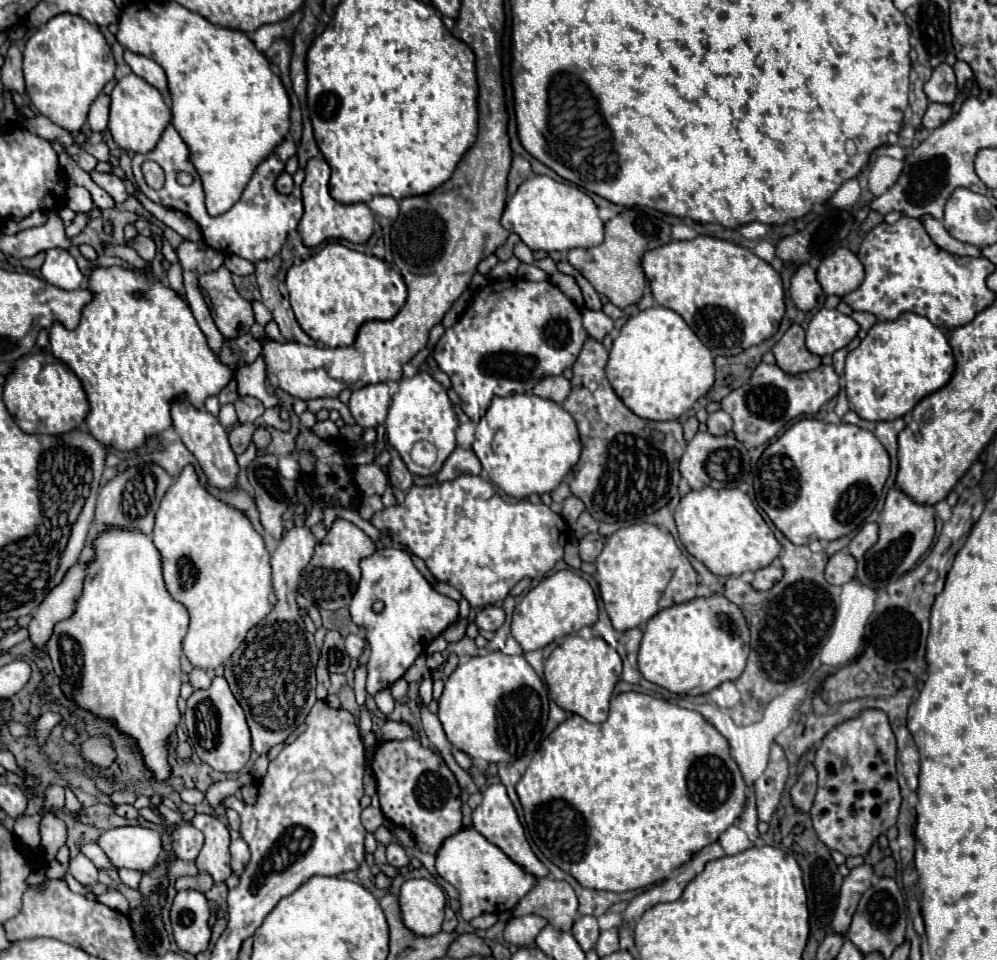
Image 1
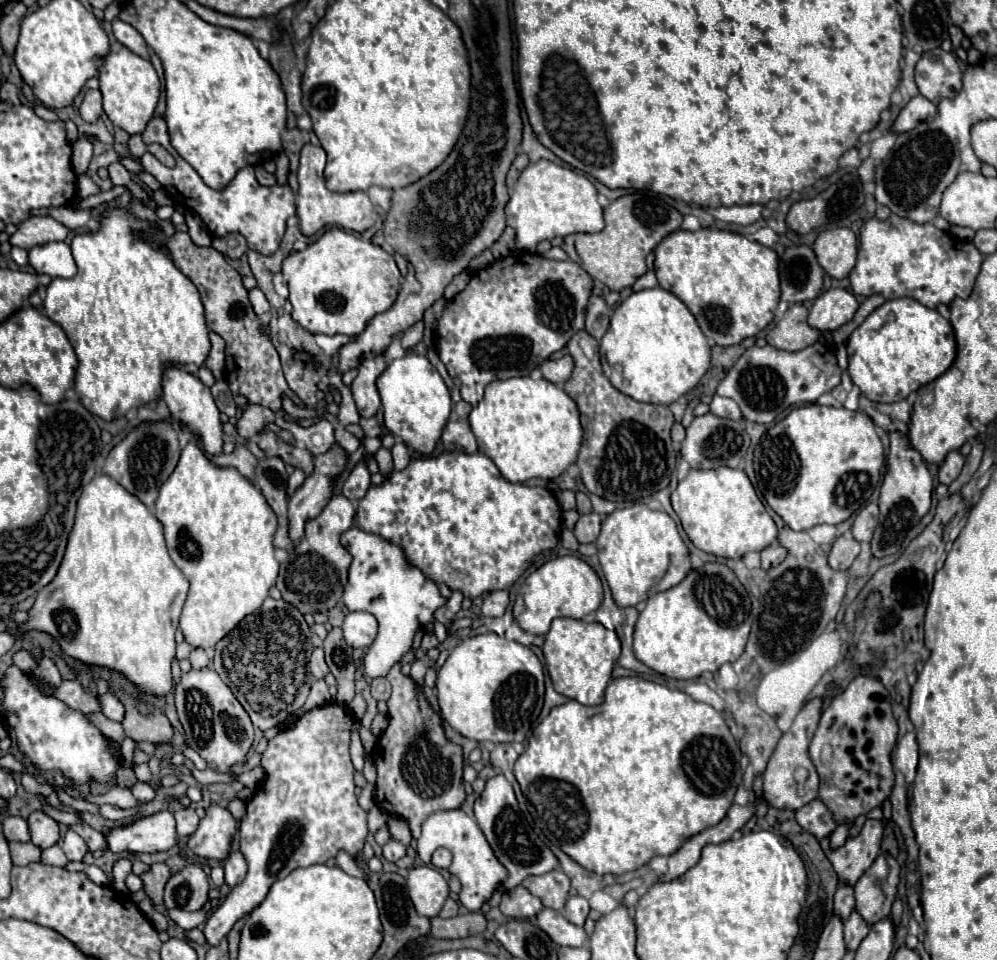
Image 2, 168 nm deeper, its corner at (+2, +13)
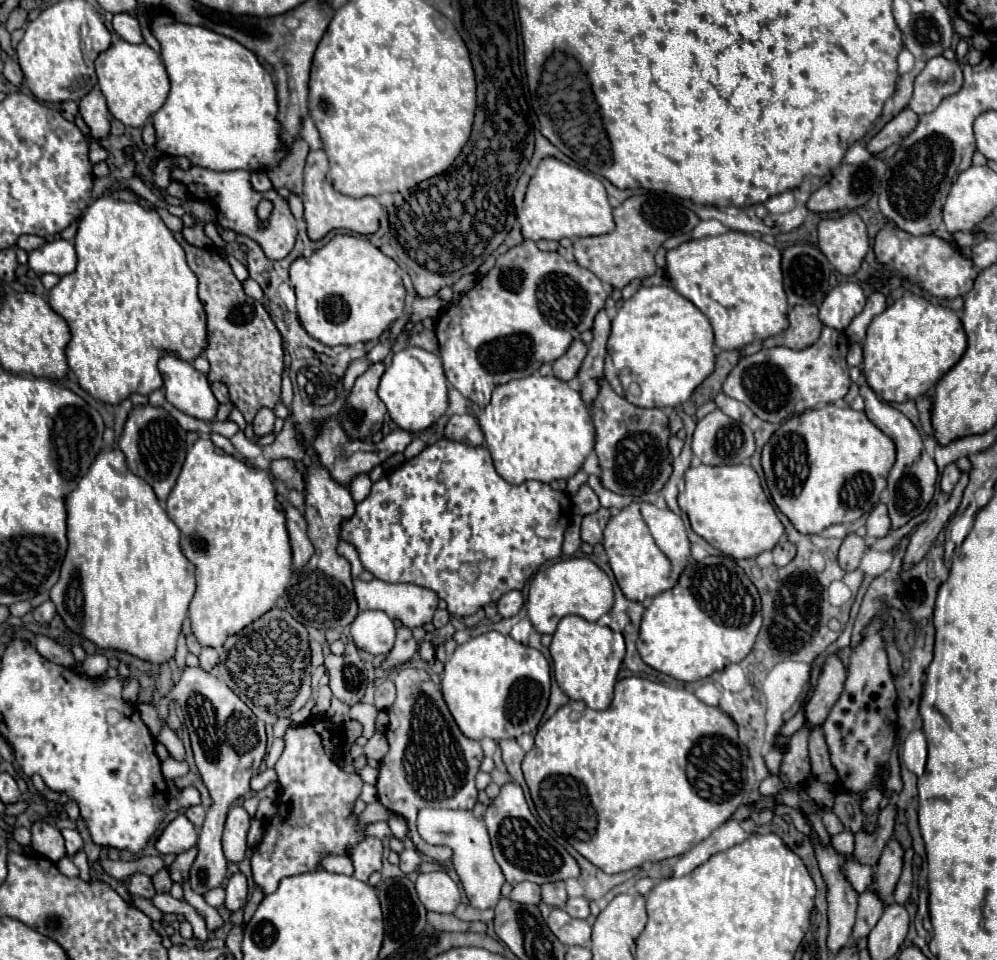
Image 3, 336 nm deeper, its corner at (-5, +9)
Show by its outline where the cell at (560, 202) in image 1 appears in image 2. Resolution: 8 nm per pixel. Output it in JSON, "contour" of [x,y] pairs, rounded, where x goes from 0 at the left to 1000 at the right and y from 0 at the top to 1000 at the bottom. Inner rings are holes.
{"contour":[[[551,167],[531,171],[507,215],[509,233],[517,238],[517,256],[521,263],[537,263],[537,254],[543,250],[555,250],[559,246],[571,246],[577,242],[603,242],[605,240],[605,217],[599,210],[599,198],[589,183],[559,173]]]}

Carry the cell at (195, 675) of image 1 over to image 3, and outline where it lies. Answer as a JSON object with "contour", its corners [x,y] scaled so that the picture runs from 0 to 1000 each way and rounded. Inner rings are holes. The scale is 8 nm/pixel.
{"contour":[[[203,675],[203,679],[201,679],[199,685],[201,685],[201,694],[207,700],[211,700],[219,692],[219,679],[215,675]]]}

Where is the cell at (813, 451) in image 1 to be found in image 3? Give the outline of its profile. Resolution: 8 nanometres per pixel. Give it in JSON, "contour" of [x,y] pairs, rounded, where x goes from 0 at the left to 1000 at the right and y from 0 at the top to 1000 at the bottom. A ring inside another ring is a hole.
{"contour":[[[828,421],[788,438],[770,458],[764,469],[764,488],[768,494],[770,510],[784,535],[792,540],[796,550],[804,556],[822,556],[835,546],[857,544],[873,533],[889,508],[889,498],[899,479],[897,460],[879,446],[867,429],[855,425],[841,425]]]}

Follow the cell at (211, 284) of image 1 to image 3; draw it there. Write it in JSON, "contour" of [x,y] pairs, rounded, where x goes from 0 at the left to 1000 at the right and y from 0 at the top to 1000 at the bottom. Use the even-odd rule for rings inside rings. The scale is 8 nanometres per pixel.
{"contour":[[[181,244],[179,252],[187,260],[187,271],[199,290],[199,308],[205,315],[209,338],[209,360],[205,371],[211,377],[209,398],[223,398],[231,408],[231,419],[251,442],[261,425],[275,425],[281,417],[283,396],[283,350],[275,340],[263,315],[245,306],[241,292],[235,288],[227,271],[213,258],[197,258]]]}

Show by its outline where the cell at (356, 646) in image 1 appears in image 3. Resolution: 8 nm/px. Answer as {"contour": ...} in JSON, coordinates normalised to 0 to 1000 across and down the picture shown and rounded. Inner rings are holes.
{"contour":[[[379,635],[359,638],[351,652],[355,671],[371,681],[389,681],[397,667],[397,654],[393,646]]]}

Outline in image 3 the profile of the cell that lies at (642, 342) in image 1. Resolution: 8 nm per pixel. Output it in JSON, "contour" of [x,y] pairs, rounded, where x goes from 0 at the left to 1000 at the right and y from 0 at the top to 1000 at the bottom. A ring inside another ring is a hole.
{"contour":[[[664,296],[664,298],[644,298],[634,310],[626,313],[624,321],[620,323],[618,331],[614,333],[614,346],[612,346],[612,352],[610,352],[610,381],[616,381],[616,388],[618,388],[620,396],[622,396],[622,400],[624,400],[624,410],[626,410],[626,415],[628,415],[632,421],[636,421],[636,423],[640,423],[640,425],[682,423],[684,419],[688,419],[688,417],[694,413],[694,408],[698,406],[698,402],[702,402],[704,396],[716,385],[716,367],[714,367],[714,363],[716,363],[714,340],[712,340],[710,331],[708,331],[692,313],[688,313],[686,308],[682,308],[682,306],[680,306],[674,298],[670,298],[670,296]]]}

